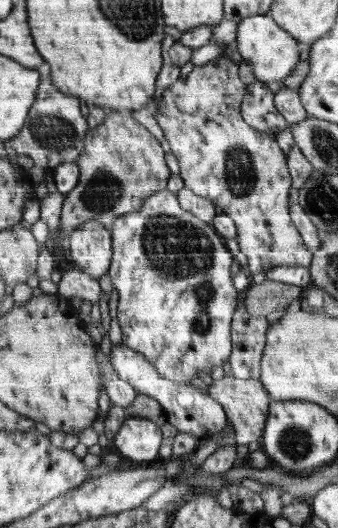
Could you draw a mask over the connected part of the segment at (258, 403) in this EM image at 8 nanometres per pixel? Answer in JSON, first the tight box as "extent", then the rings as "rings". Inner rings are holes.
{"extent":[208,374,274,450],"rings":[[[233,374],[223,376],[221,379],[210,382],[208,394],[212,395],[226,409],[229,422],[236,426],[234,431],[235,443],[242,450],[250,442],[256,442],[256,440],[263,438],[267,416],[270,414],[269,406],[272,406],[274,400],[270,398],[266,385],[260,379],[240,379]]]}

